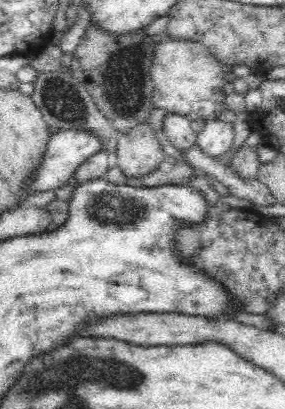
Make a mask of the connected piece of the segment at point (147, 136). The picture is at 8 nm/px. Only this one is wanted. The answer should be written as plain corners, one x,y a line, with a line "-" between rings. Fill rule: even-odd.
148,122
135,124
119,138
115,164
126,175
141,177
156,170
167,158
156,139
156,130

